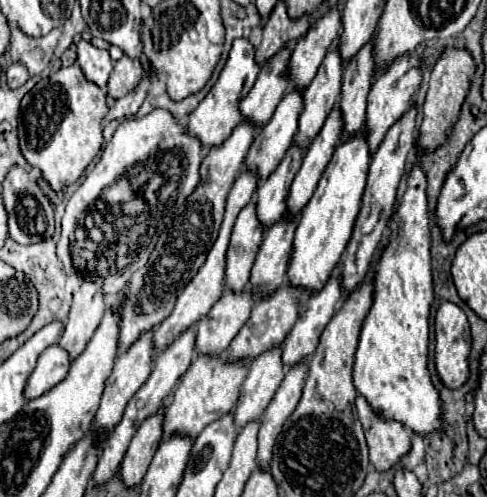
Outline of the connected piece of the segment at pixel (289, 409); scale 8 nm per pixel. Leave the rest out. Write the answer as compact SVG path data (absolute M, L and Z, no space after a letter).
M303 359L301 363L297 363L295 367L291 367L285 375L285 379L281 381L275 397L271 399L271 403L267 405L267 409L261 415L261 427L259 427L259 467L269 467L271 461L271 451L275 445L277 435L283 429L283 423L289 419L289 415L295 411L301 393L303 393L303 385L307 379L307 359Z

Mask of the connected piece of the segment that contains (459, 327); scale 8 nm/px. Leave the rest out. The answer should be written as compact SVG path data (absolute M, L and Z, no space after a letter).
M441 303L435 317L435 367L449 389L459 389L469 377L471 331L465 311L455 303Z

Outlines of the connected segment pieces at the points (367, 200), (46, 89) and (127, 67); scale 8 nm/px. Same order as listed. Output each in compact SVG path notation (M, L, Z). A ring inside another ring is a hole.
M413 105L409 111L403 113L403 117L389 127L389 131L385 133L383 143L377 147L377 151L373 153L371 159L371 167L369 167L369 177L367 177L367 187L363 193L363 203L361 203L361 211L357 215L355 221L355 229L351 235L351 241L343 253L343 261L341 261L341 275L345 275L345 291L353 291L367 275L369 265L375 259L375 253L387 233L387 225L391 219L391 211L393 211L393 203L395 203L395 193L399 187L399 181L403 177L405 171L405 161L409 151L415 145L415 117L417 117L417 105Z
M75 63L71 67L61 67L59 71L51 73L47 79L41 79L23 99L19 111L19 147L23 157L31 167L41 169L45 181L51 185L53 191L61 191L63 187L75 183L87 165L95 159L103 145L103 127L101 121L107 115L105 93L91 81L85 79L81 67Z
M123 55L113 67L113 73L109 79L109 95L113 99L119 99L129 91L133 91L133 87L137 87L139 81L141 81L141 63Z

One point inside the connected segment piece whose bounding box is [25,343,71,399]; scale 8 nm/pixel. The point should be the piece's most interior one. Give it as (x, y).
(53, 365)

